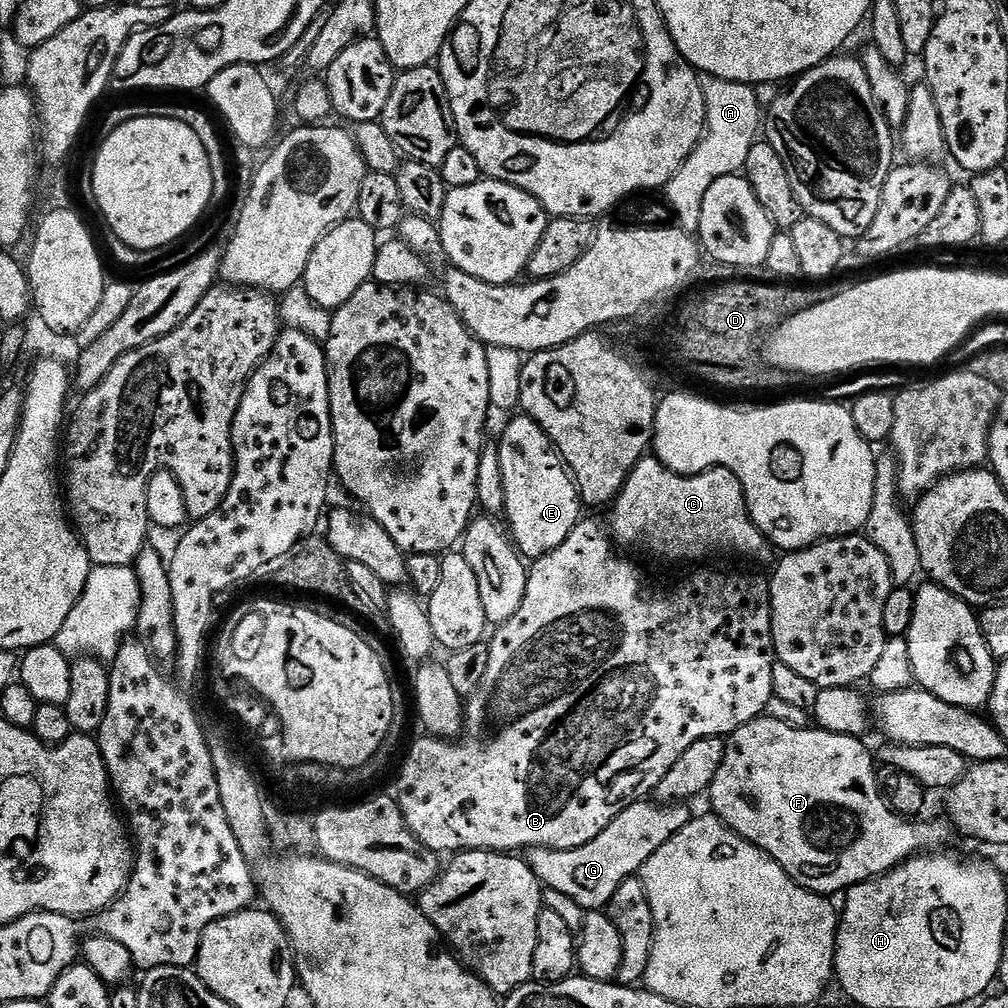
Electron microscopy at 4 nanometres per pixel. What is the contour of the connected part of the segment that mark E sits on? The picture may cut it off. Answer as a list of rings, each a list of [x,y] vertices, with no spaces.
[[[517,414],[504,428],[504,433],[498,437],[500,457],[502,458],[502,486],[504,487],[504,512],[508,516],[507,527],[510,529],[510,539],[516,546],[516,551],[529,561],[539,556],[550,554],[570,538],[570,530],[582,519],[580,493],[572,483],[572,474],[564,467],[560,452],[552,444],[552,439],[534,422],[523,414]]]

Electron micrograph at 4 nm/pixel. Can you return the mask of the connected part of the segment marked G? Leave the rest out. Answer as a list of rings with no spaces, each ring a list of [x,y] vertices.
[[[637,802],[631,804],[622,814],[618,814],[598,838],[570,850],[553,848],[529,848],[526,859],[534,874],[545,889],[553,888],[566,898],[574,898],[578,906],[586,910],[603,909],[614,898],[614,890],[622,886],[624,880],[637,875],[650,859],[682,826],[693,818],[693,809],[684,804],[662,804],[659,802]]]

